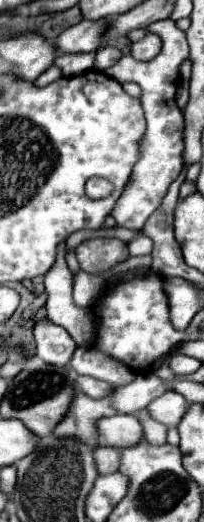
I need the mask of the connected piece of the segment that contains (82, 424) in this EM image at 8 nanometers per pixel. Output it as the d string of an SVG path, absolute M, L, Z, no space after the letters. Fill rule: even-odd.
M75 389L73 401L65 413L65 417L57 423L55 435L57 437L93 437L93 421L97 417L115 415L113 409L113 393L103 399L91 399L81 389Z

